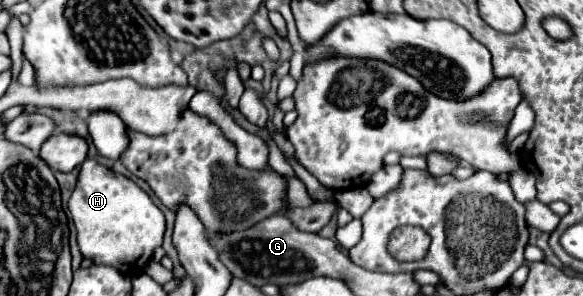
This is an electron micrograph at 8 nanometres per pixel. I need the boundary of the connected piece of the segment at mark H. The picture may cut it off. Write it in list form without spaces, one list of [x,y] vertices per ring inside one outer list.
[[[88,158],[80,168],[78,184],[76,184],[76,188],[70,196],[68,208],[72,212],[72,220],[74,220],[74,226],[76,226],[76,232],[78,232],[80,252],[84,254],[84,258],[92,258],[94,264],[110,264],[110,266],[114,266],[114,268],[122,270],[124,274],[130,274],[130,276],[140,274],[144,270],[144,266],[150,262],[154,248],[162,244],[162,236],[164,236],[164,214],[162,214],[162,210],[130,178],[108,170],[106,166],[98,164],[92,158]]]

